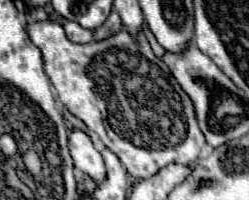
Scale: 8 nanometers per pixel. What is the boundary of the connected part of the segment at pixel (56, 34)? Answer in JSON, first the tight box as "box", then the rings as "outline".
{"box":[27,19,207,179],"outline":[[[49,19],[27,23],[27,33],[29,39],[43,53],[45,73],[57,89],[59,101],[67,107],[71,115],[81,119],[93,133],[99,135],[103,145],[121,159],[129,175],[133,175],[135,179],[147,179],[169,163],[189,165],[199,157],[199,151],[205,147],[207,141],[197,125],[195,107],[171,75],[169,67],[151,51],[143,33],[139,33],[139,39],[135,39],[131,33],[123,29],[103,41],[79,45],[71,43],[65,35],[65,29]]]}

